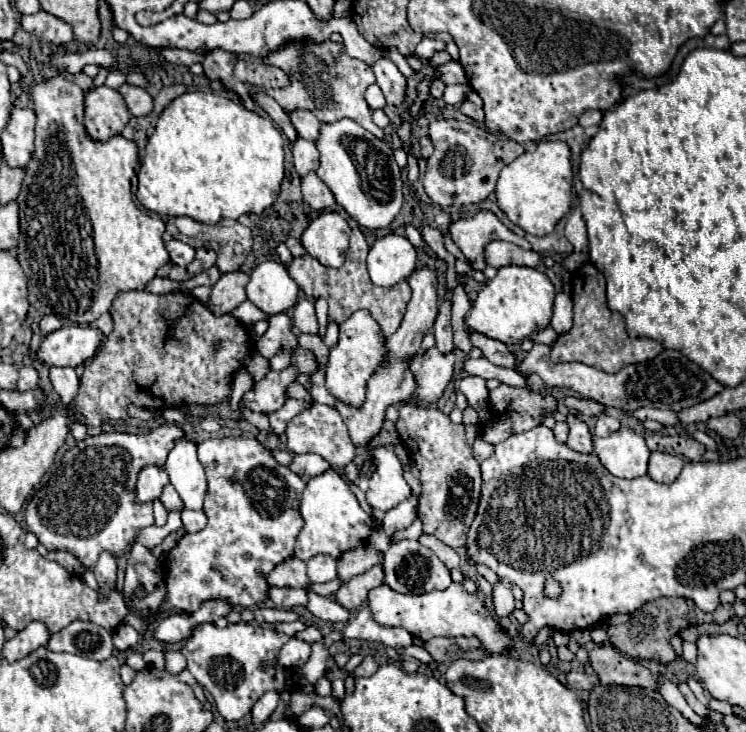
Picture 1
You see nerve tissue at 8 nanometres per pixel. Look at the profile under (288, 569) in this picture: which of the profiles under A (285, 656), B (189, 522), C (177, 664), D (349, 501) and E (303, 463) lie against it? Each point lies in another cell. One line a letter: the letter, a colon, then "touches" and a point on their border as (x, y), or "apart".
A: apart
B: apart
C: apart
D: touches (299, 559)
E: apart

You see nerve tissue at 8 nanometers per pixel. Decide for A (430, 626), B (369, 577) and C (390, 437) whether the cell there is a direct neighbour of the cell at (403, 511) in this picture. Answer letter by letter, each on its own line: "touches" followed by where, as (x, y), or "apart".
A: apart
B: apart
C: apart

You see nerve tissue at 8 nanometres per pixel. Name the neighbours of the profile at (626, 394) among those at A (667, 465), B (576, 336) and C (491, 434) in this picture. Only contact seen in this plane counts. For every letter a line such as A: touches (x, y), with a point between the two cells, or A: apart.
A: apart
B: touches (597, 367)
C: touches (541, 378)

